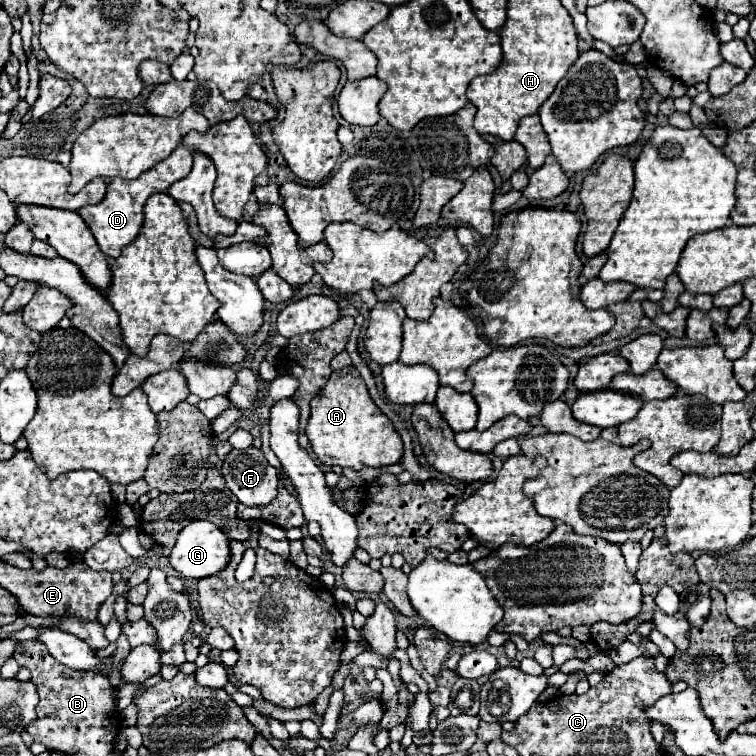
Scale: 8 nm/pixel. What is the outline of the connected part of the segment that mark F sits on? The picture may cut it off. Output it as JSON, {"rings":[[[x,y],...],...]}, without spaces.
{"rings":[[[248,448],[248,450],[232,450],[226,460],[222,462],[222,476],[230,488],[230,492],[246,506],[266,506],[278,494],[278,480],[276,468],[268,464],[262,450]]]}

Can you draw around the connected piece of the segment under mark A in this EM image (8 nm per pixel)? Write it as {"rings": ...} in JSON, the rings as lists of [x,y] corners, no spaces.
{"rings":[[[352,366],[332,372],[328,384],[316,396],[316,408],[310,412],[306,436],[318,460],[326,466],[350,466],[354,470],[362,470],[362,466],[380,468],[398,464],[404,454],[400,434],[374,404],[360,372]]]}

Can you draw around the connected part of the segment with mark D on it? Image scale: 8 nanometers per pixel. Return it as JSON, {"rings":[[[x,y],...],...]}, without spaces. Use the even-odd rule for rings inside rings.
{"rings":[[[178,146],[168,158],[164,158],[160,164],[156,164],[156,168],[152,168],[150,172],[144,172],[144,176],[138,176],[136,180],[124,180],[124,178],[112,178],[108,188],[106,188],[106,196],[104,202],[96,204],[96,206],[84,206],[78,210],[78,214],[84,218],[84,222],[88,224],[88,228],[92,230],[100,250],[110,256],[110,258],[118,258],[120,250],[124,246],[128,246],[140,232],[142,222],[144,222],[144,204],[152,194],[158,192],[166,192],[170,188],[170,184],[182,180],[190,170],[192,170],[192,162],[194,156],[186,146]]]}

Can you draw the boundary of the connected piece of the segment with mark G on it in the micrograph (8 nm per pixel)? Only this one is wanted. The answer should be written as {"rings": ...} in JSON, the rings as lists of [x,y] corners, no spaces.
{"rings":[[[196,520],[178,534],[178,542],[170,554],[170,566],[190,580],[202,580],[206,576],[214,576],[216,572],[222,572],[228,566],[228,556],[230,556],[228,542],[230,538],[220,528],[216,528],[208,520]]]}

